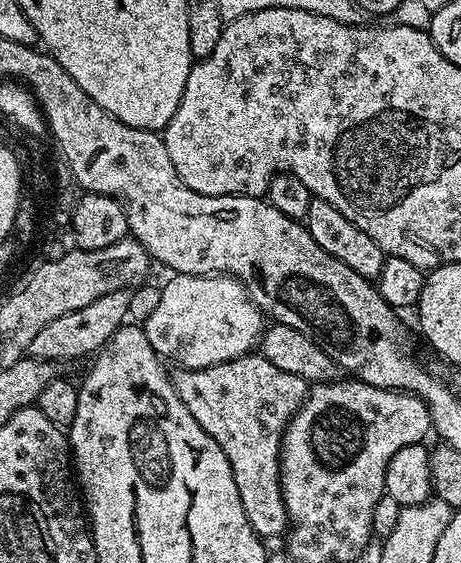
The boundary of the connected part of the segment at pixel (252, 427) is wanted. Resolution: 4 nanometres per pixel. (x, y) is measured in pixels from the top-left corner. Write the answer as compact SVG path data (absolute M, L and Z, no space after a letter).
M259 354L239 356L236 360L227 360L209 368L180 368L176 372L173 371L171 377L178 398L182 398L182 406L186 406L186 410L194 414L194 422L198 422L198 426L202 426L202 430L206 430L206 434L210 434L210 438L214 438L214 442L222 446L222 454L226 454L226 462L230 462L230 470L234 474L234 486L238 486L238 498L242 498L242 510L246 510L246 518L250 518L250 526L254 526L254 530L261 538L283 537L288 530L288 515L280 489L280 447L284 441L284 431L288 428L288 423L292 421L294 414L308 396L310 387L308 381L298 378L298 374L286 374L286 370L278 370L278 366L270 366L270 362L266 362L266 358Z

